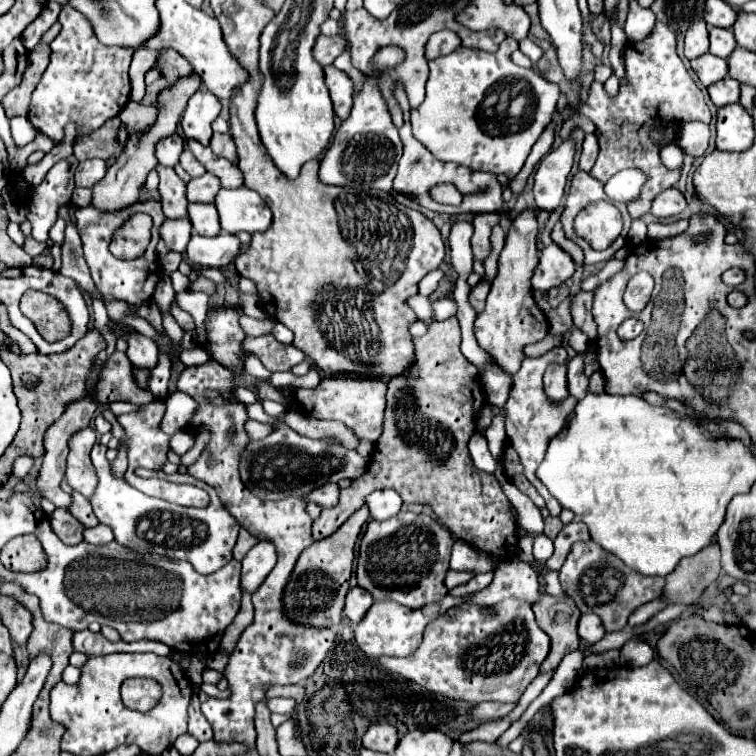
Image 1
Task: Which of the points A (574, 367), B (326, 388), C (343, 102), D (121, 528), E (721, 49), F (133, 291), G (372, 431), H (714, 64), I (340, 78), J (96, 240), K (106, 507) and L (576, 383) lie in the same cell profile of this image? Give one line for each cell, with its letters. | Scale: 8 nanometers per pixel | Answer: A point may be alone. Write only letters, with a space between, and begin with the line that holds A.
A L
B G
C I
D K
E
F J
H

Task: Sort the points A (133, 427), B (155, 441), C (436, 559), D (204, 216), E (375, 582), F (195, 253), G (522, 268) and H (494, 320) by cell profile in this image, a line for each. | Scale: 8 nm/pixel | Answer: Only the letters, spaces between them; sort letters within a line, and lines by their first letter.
A B
C E
D
F
G H

